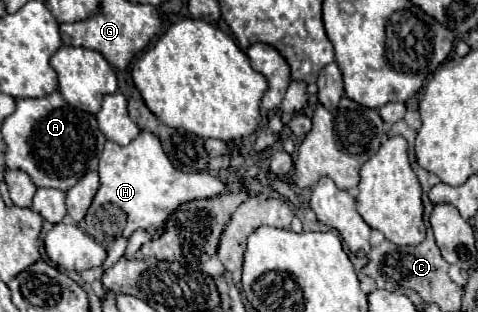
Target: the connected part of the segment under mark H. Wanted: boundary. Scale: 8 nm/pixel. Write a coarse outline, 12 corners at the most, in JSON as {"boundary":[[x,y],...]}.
{"boundary":[[141,131],[107,141],[83,219],[97,243],[159,235],[181,203],[225,185],[177,171]]}

